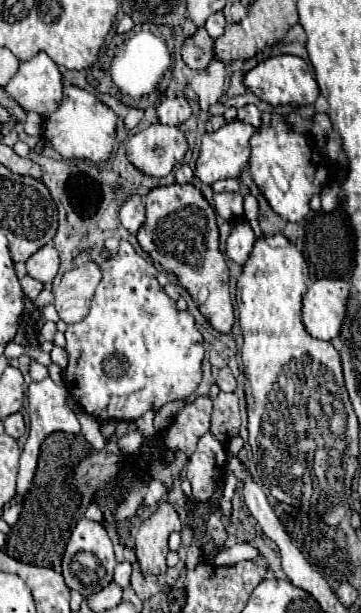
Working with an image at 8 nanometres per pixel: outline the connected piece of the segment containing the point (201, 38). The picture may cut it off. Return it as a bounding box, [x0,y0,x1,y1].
[181,29,213,69]

